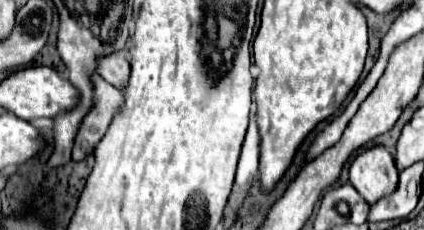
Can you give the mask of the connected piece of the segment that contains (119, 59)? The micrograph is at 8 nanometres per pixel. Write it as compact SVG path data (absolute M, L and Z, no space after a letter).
M120 51L120 53L112 53L110 57L100 59L98 75L124 93L130 79L130 61L126 59L126 53Z

